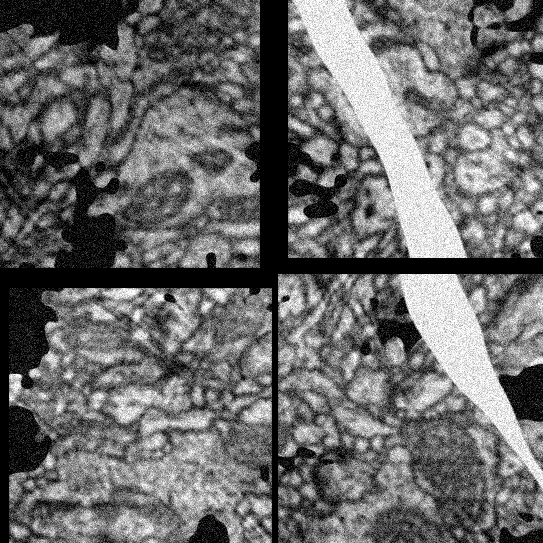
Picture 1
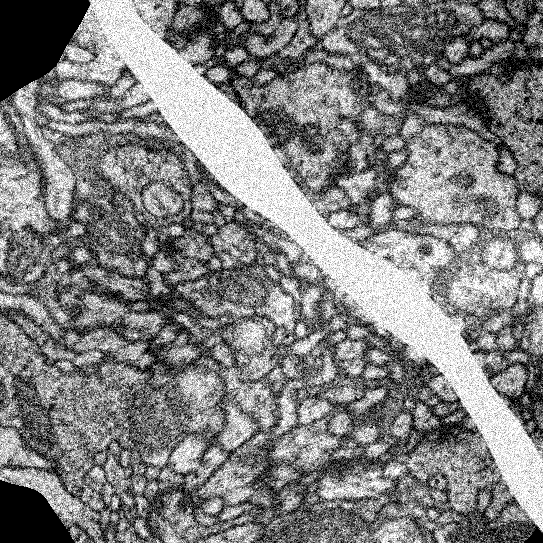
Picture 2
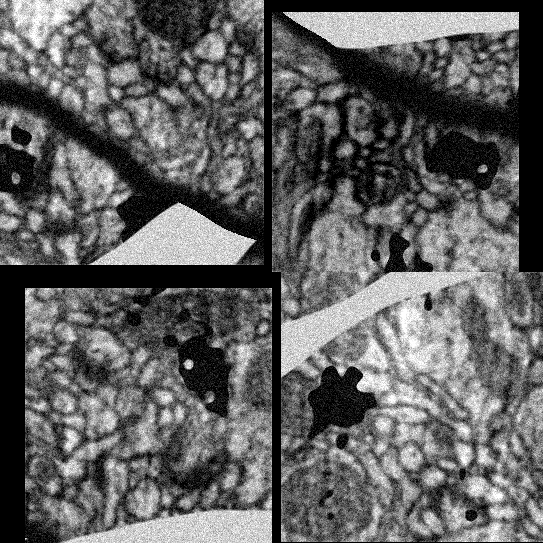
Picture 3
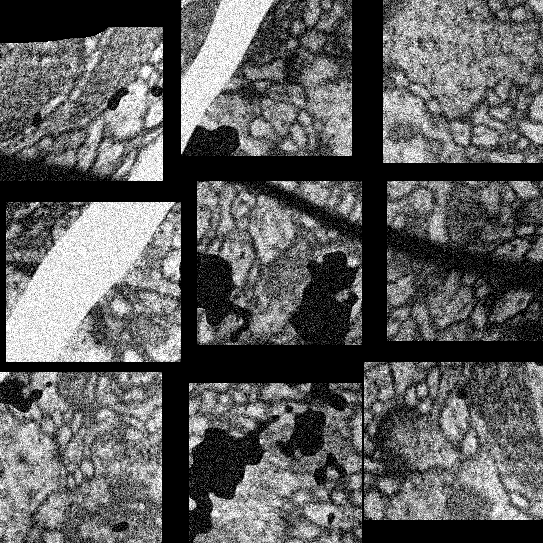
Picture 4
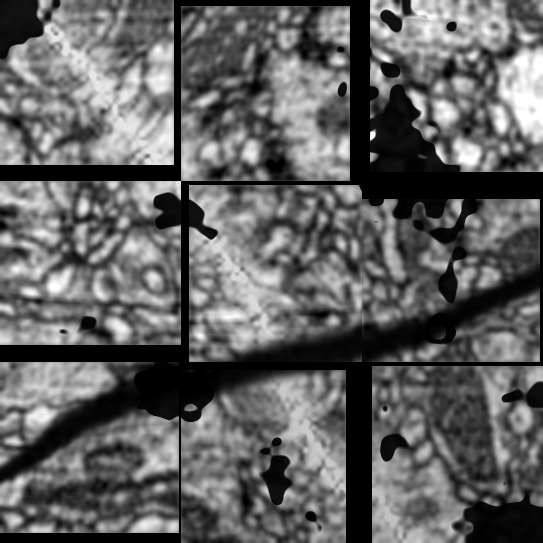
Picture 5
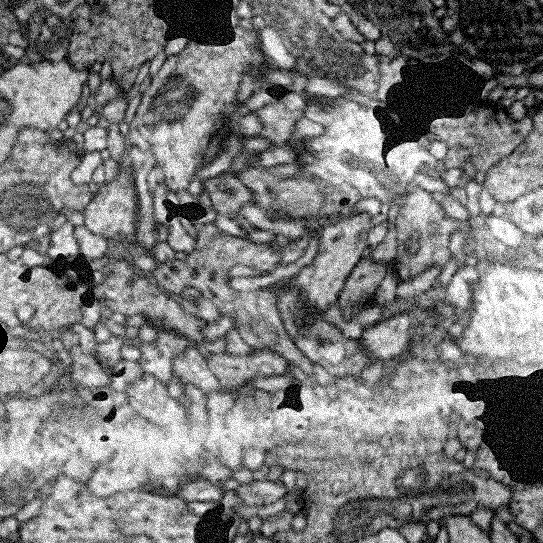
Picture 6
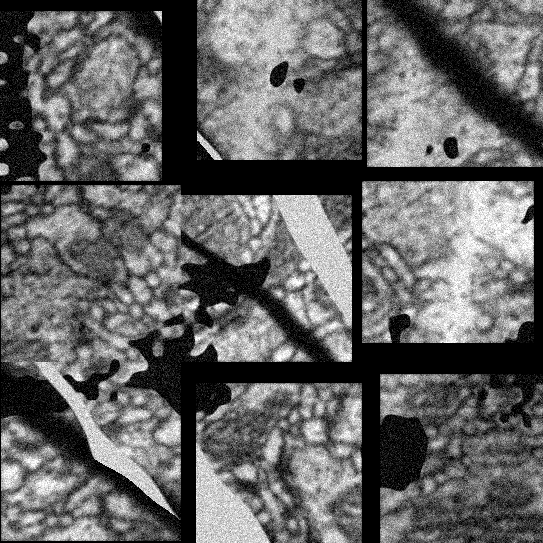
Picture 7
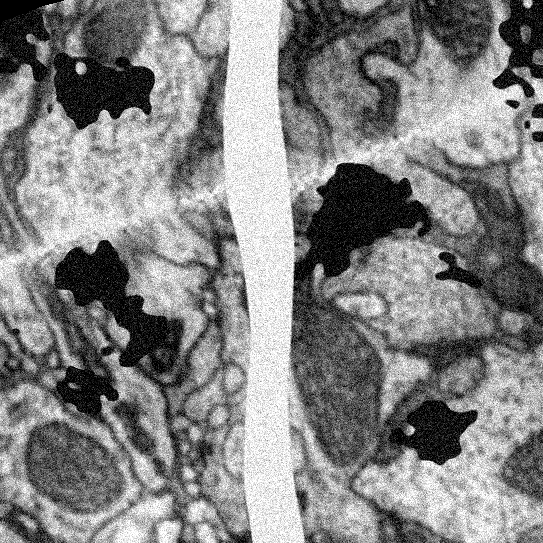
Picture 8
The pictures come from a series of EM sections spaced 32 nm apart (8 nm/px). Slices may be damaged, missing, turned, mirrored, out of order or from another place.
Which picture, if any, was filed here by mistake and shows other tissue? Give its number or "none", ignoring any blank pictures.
8

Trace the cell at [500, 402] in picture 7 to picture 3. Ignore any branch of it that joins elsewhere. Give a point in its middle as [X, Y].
[361, 127]

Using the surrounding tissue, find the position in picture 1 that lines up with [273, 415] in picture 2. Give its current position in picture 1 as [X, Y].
[325, 379]

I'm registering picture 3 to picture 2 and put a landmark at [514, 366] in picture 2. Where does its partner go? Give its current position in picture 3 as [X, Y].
[197, 56]

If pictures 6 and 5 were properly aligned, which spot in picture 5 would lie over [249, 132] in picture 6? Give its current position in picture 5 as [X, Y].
[248, 156]

